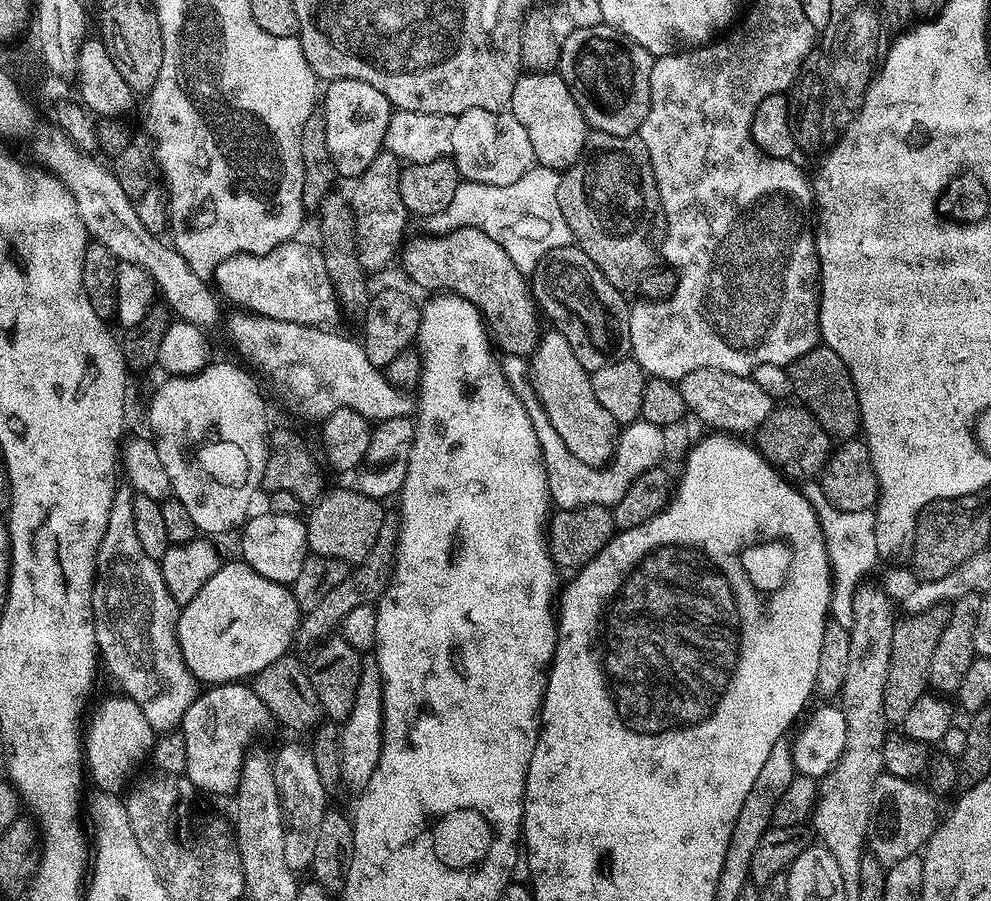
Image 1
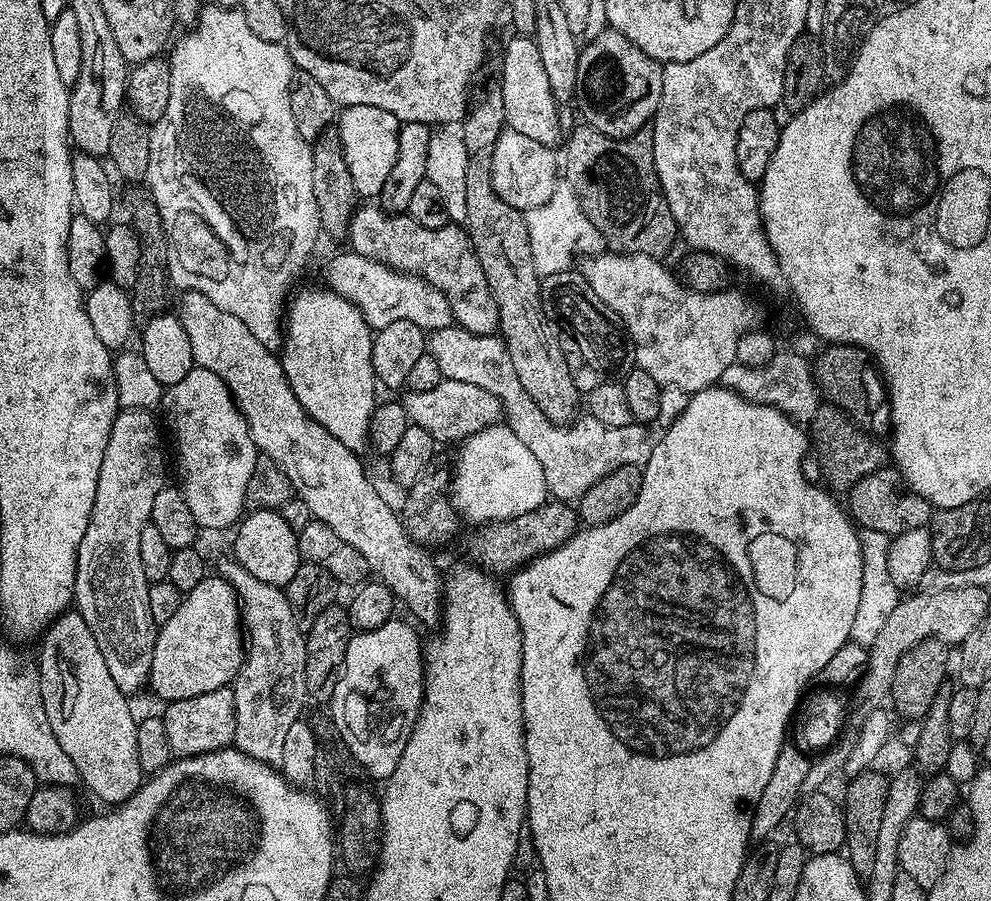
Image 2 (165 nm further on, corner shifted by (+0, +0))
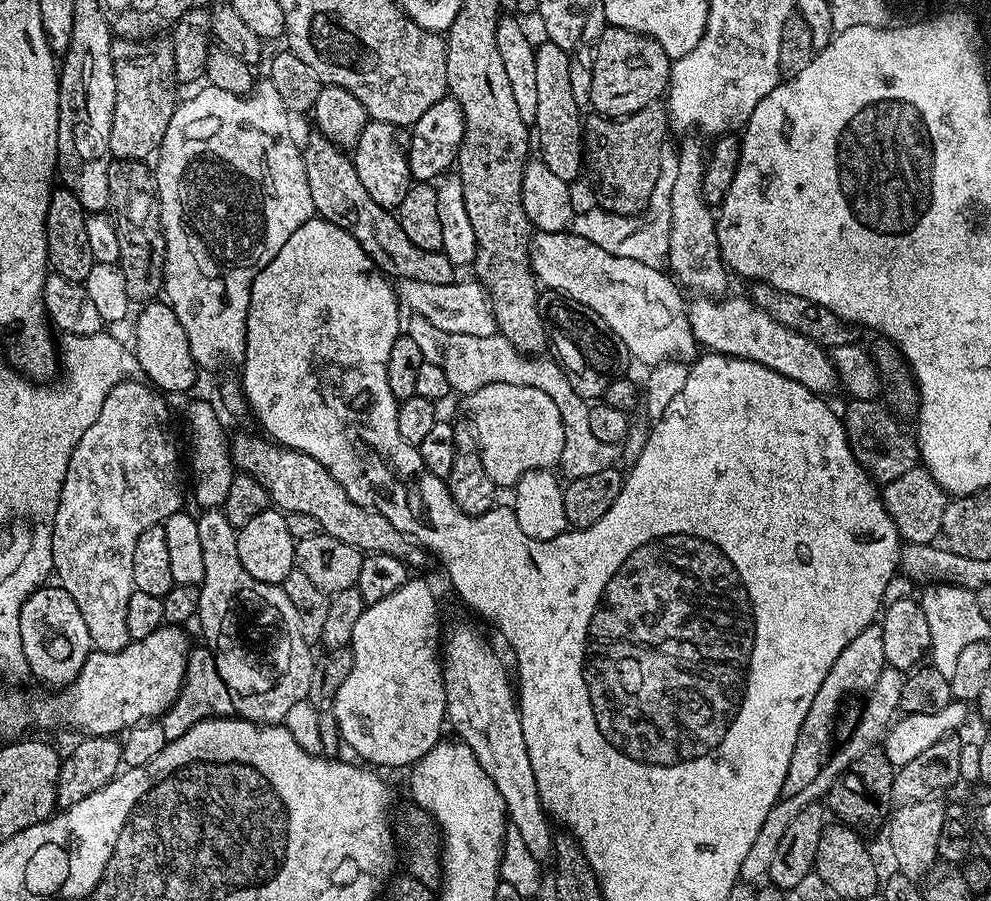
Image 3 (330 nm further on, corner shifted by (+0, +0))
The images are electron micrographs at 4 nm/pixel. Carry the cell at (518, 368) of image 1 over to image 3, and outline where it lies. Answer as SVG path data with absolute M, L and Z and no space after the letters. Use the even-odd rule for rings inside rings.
M421 316L407 317L406 335L414 338L426 362L434 362L434 366L446 370L446 378L453 393L467 394L494 382L510 382L510 386L534 386L550 394L550 398L554 398L554 406L558 406L558 414L562 414L564 423L564 449L560 455L559 467L564 468L565 477L598 474L598 470L606 470L617 463L617 445L598 442L598 438L594 438L590 430L589 401L583 400L574 390L574 386L570 386L567 372L555 359L543 360L543 355L522 353L505 336L499 334L486 337L450 334L446 330L438 330L438 326L426 322L426 318Z

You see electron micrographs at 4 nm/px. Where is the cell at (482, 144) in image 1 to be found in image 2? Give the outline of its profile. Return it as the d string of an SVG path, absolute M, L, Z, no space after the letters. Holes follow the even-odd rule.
M505 127L498 134L498 142L494 142L494 154L492 155L492 181L494 190L502 202L506 202L511 208L527 210L542 206L550 198L550 194L556 189L558 177L558 156L552 153L553 149L542 142L534 142L534 138L526 138L526 134L518 134L518 130Z

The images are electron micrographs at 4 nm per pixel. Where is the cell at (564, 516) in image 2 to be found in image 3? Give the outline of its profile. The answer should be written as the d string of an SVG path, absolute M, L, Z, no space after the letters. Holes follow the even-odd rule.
M244 432L236 436L234 434L229 441L232 463L237 471L254 477L256 481L262 484L267 491L269 501L277 509L285 513L309 514L310 517L318 520L320 529L325 535L338 538L340 542L354 546L365 554L370 552L392 554L414 570L427 566L430 556L423 547L411 537L403 535L400 530L395 529L386 518L381 516L380 512L377 512L375 509L358 506L346 493L346 490L343 490L342 484L320 462L310 458L309 455L285 448L267 437L261 437Z

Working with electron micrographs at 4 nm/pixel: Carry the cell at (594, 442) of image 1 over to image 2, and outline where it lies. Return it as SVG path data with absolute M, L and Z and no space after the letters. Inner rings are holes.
M492 86L477 104L475 101L469 107L468 115L462 121L462 135L468 155L466 231L486 274L486 282L496 299L500 319L498 335L510 354L510 362L514 362L514 371L518 373L522 387L526 394L530 394L530 398L534 398L534 402L538 402L538 410L542 410L546 418L556 424L567 424L577 419L582 408L582 394L574 386L574 378L570 378L557 329L549 313L540 307L542 277L532 261L524 212L502 202L492 181L494 142L498 142L498 134L505 127L502 94L499 87Z

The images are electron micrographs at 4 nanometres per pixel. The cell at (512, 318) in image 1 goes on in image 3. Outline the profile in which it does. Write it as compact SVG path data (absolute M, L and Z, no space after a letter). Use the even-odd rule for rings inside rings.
M312 134L308 141L303 141L302 155L306 166L306 182L310 182L310 198L314 198L316 207L315 215L350 233L381 272L392 278L418 282L453 283L454 265L446 258L446 254L422 250L414 246L410 238L406 238L406 230L402 230L395 215L389 209L378 206L378 202L366 194L366 186L362 186L358 179L352 156L345 149L334 146L334 142L324 136Z

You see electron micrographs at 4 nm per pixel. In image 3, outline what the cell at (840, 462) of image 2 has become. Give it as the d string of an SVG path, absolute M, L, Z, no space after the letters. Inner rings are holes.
M852 398L849 401L848 409L842 412L848 445L854 458L858 458L858 462L873 480L887 482L894 478L902 478L906 470L917 467L920 450L916 446L915 435L911 431L903 432L900 429L901 421L891 411L888 413L876 400Z

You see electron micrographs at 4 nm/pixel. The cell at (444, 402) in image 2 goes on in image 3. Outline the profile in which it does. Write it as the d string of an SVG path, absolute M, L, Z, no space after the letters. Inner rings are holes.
M494 382L467 393L463 400L472 433L476 436L482 466L486 466L486 474L490 474L497 489L515 489L516 483L527 472L533 472L535 468L548 470L559 465L564 449L564 423L550 394L534 386Z

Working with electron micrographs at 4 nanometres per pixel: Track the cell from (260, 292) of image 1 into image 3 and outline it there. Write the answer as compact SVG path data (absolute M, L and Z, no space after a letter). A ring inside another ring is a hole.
M472 278L459 280L451 284L439 284L401 279L394 289L401 305L411 315L426 318L426 322L438 326L438 330L446 330L450 334L474 334L478 337L497 335L492 303L488 300L488 292L483 284Z

